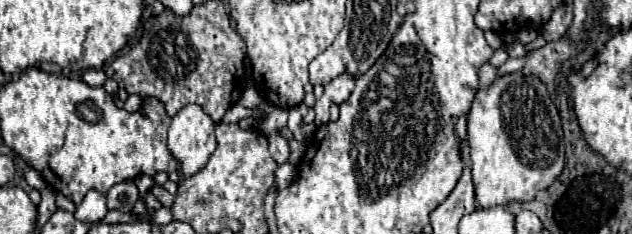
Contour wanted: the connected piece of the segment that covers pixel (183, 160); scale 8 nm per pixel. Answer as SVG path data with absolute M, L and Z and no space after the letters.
M194 103L182 107L172 117L172 123L168 127L168 149L180 161L180 175L182 177L194 175L198 169L202 169L208 163L208 157L216 149L214 127L216 127L216 123L208 117L208 113L204 113L204 109L200 105L194 105Z

